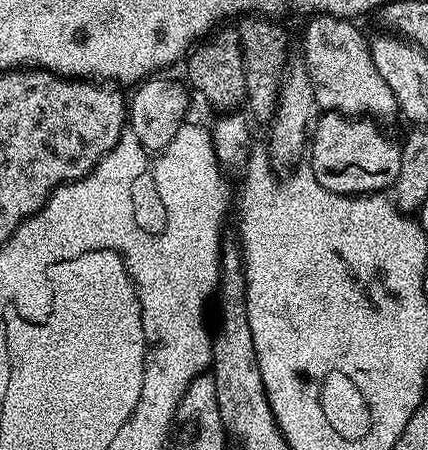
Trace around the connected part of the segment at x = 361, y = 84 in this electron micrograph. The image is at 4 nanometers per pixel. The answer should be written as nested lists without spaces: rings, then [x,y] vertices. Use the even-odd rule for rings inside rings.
[[[345,17],[310,18],[303,33],[303,57],[311,86],[315,92],[315,103],[320,110],[345,113],[349,117],[380,119],[396,116],[395,95],[389,83],[381,77],[373,63],[368,38],[358,29],[354,20]]]

